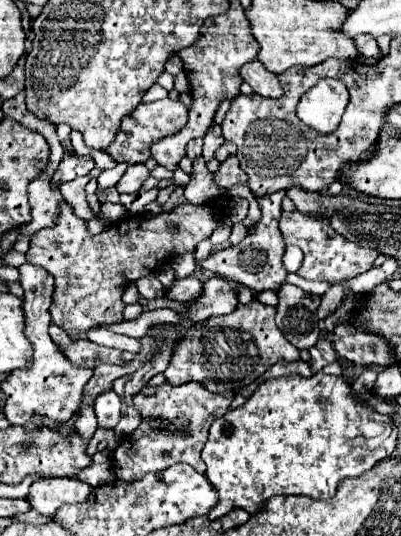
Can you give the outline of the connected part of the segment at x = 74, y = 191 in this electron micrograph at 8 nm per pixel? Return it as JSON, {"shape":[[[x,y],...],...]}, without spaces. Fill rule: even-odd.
{"shape":[[[84,176],[84,178],[78,178],[78,180],[66,182],[64,190],[60,190],[62,196],[64,196],[64,200],[74,208],[74,214],[78,214],[78,218],[82,218],[82,220],[92,220],[94,218],[92,210],[88,208],[86,192],[84,192],[84,186],[88,184],[88,180],[90,178]]]}

